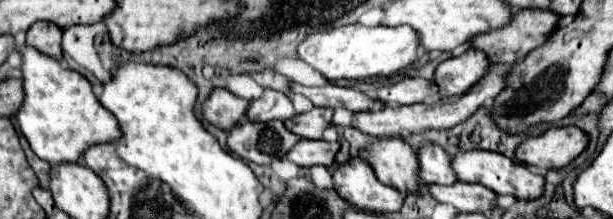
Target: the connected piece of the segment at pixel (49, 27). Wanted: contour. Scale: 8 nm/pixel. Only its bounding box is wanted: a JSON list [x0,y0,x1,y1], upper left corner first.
[27,22,61,60]

